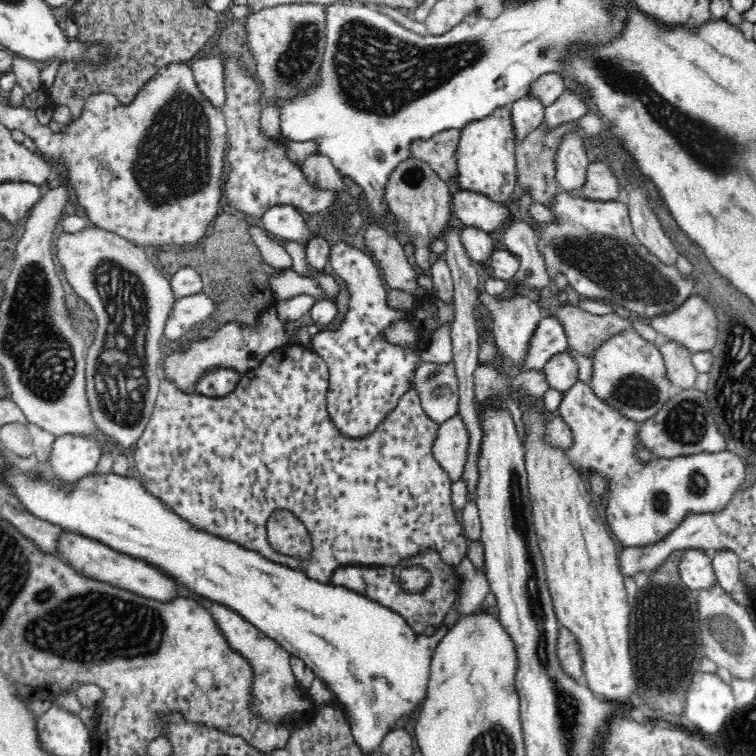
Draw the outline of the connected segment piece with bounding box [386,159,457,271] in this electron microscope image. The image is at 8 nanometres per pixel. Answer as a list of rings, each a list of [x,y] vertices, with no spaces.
[[[407,159],[394,170],[392,178],[390,178],[388,182],[386,196],[388,205],[390,205],[390,211],[398,217],[398,221],[405,226],[405,230],[409,234],[410,244],[414,246],[414,256],[416,257],[417,265],[421,270],[429,270],[431,266],[428,260],[430,260],[430,256],[432,256],[432,248],[430,246],[432,246],[436,240],[443,240],[447,230],[454,228],[457,224],[457,220],[453,215],[453,193],[450,193],[448,184],[442,181],[440,176],[426,162]]]

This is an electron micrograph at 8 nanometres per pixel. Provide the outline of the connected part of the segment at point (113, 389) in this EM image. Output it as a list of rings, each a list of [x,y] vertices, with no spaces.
[[[93,226],[93,228],[88,228],[88,230],[83,230],[82,232],[73,235],[62,233],[56,243],[55,255],[59,257],[61,264],[65,268],[65,275],[68,283],[70,283],[74,291],[91,306],[97,316],[96,336],[94,344],[90,346],[87,352],[86,367],[86,388],[88,398],[92,405],[93,415],[96,419],[96,425],[104,430],[104,432],[107,432],[110,436],[114,437],[117,444],[122,449],[127,449],[140,440],[142,433],[148,427],[149,418],[153,413],[161,383],[159,374],[160,361],[162,360],[160,354],[160,336],[165,332],[167,320],[171,317],[171,312],[175,309],[175,304],[179,297],[174,294],[174,291],[172,291],[168,276],[162,270],[156,269],[156,266],[154,266],[154,264],[148,259],[148,256],[142,247],[136,245],[127,238],[122,238],[119,234],[108,232],[100,227]]]

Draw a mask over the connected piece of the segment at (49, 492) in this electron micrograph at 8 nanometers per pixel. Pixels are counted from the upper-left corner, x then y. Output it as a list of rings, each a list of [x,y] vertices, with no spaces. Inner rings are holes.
[[[18,471],[11,478],[11,484],[28,510],[38,518],[63,526],[69,532],[95,538],[114,550],[144,558],[168,570],[168,574],[172,574],[180,584],[196,593],[237,610],[267,638],[280,645],[281,649],[302,660],[314,676],[326,684],[345,712],[355,741],[366,752],[376,750],[386,734],[402,725],[410,714],[423,706],[428,695],[427,685],[435,646],[446,630],[440,629],[434,636],[420,635],[404,616],[382,606],[379,601],[341,586],[318,582],[300,567],[274,564],[258,553],[240,549],[238,545],[208,533],[200,533],[180,517],[172,515],[164,504],[150,495],[142,483],[132,476],[122,477],[114,472],[90,474],[81,483],[64,489],[58,488],[57,485],[61,483],[50,478],[46,472],[40,479],[30,479]]]

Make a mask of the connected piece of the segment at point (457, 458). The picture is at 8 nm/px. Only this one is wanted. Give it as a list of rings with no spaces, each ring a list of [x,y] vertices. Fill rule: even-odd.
[[[458,412],[453,418],[440,423],[433,453],[448,471],[452,482],[458,480],[465,471],[470,450],[471,434],[464,423],[464,416]]]

